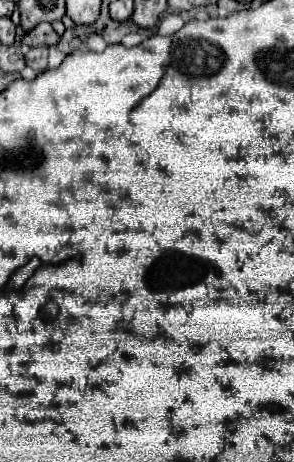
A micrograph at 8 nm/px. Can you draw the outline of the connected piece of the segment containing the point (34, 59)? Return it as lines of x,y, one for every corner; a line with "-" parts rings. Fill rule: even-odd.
47,45
29,47
27,53
25,53
25,61
35,71
45,71
47,69
47,53
49,53
49,47

